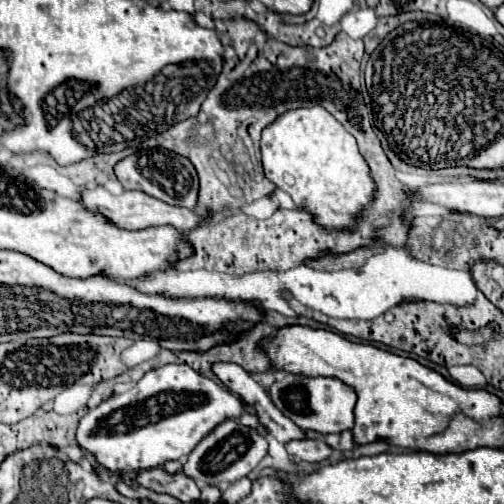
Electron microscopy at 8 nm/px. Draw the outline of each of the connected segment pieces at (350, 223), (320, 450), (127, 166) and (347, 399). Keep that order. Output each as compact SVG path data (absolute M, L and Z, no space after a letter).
M321 105L293 109L275 119L273 125L263 129L261 137L261 155L265 177L275 183L275 187L289 193L299 209L313 213L313 221L317 225L325 225L325 229L355 229L361 219L363 207L367 207L377 193L375 181L369 173L369 165L357 149L357 141L351 133L343 129L343 125Z
M303 439L303 441L289 441L285 445L289 459L293 463L321 463L331 457L333 449L321 439Z
M149 149L149 151L139 151L131 157L125 157L115 165L115 175L125 189L143 191L169 205L195 209L199 199L199 177L193 163L187 157L181 157L167 149Z
M287 373L285 379L275 381L269 389L271 401L289 417L295 425L299 425L303 431L317 431L319 435L331 435L341 433L345 429L353 427L353 405L357 403L357 393L349 389L343 381L337 381L335 377L305 377L297 373Z

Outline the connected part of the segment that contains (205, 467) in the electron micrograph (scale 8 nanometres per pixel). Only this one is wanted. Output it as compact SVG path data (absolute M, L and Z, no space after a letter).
M223 421L217 425L215 431L211 431L187 457L183 465L183 473L189 475L203 485L219 485L219 483L233 483L241 477L245 477L251 469L259 465L259 461L267 455L267 439L259 429L245 427L239 421Z

